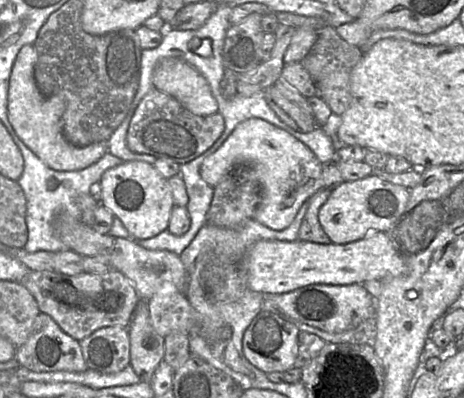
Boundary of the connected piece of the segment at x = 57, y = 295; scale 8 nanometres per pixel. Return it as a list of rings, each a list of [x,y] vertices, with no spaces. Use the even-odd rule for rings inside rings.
[[[30,271],[20,282],[35,298],[40,313],[49,315],[72,338],[81,341],[98,329],[128,327],[140,298],[123,273],[82,273],[69,276],[55,271]]]

